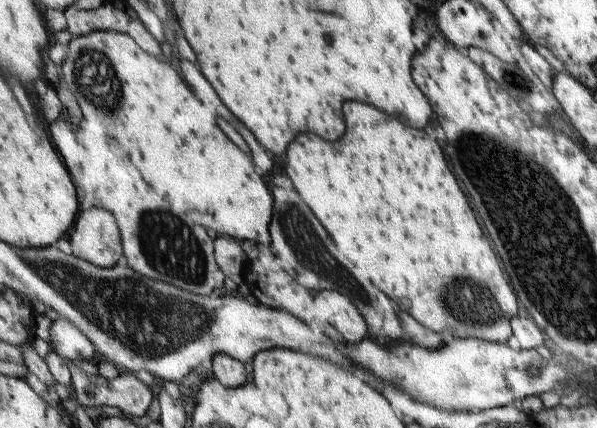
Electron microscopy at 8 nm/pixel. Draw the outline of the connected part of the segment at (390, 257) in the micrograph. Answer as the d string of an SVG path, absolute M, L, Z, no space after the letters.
M346 102L346 134L336 140L336 142L324 142L322 138L314 136L314 134L298 134L298 138L294 138L294 142L289 144L289 148L285 152L286 166L284 166L284 172L293 184L293 189L297 191L302 198L306 198L306 206L310 206L310 210L314 214L318 214L318 220L322 222L322 226L326 226L326 232L330 234L330 238L334 238L334 242L338 242L338 248L344 250L344 254L348 256L348 260L352 260L360 270L364 270L364 274L370 278L370 282L374 283L374 286L378 287L402 312L410 314L416 322L419 322L424 328L431 330L435 333L441 333L446 328L452 328L452 316L448 314L446 306L444 306L444 292L446 288L456 280L456 278L464 278L464 280L472 280L480 286L486 286L488 292L494 296L494 300L498 302L498 308L502 310L502 320L500 324L502 326L502 334L500 338L492 339L492 343L504 343L504 340L508 338L510 330L508 330L508 320L518 314L519 308L516 308L516 298L514 298L514 292L512 288L508 286L508 282L504 280L504 276L500 276L500 264L490 248L490 242L488 238L484 238L480 226L476 224L476 218L474 218L474 212L470 210L464 194L460 192L454 176L450 174L444 158L442 158L442 152L438 148L438 144L424 132L424 130L414 130L410 126L404 126L400 120L390 117L384 111L378 110L377 107L368 106L368 104L360 104L360 102Z

